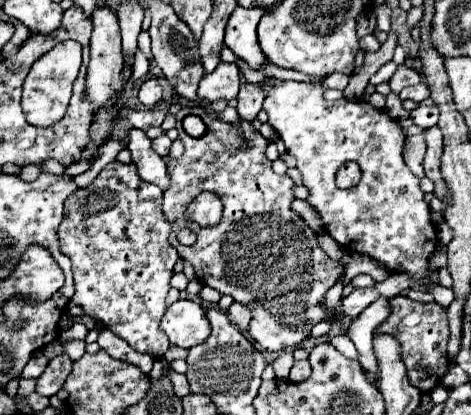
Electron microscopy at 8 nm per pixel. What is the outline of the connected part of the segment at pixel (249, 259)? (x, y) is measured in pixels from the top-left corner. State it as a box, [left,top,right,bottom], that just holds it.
[164,106,344,352]

